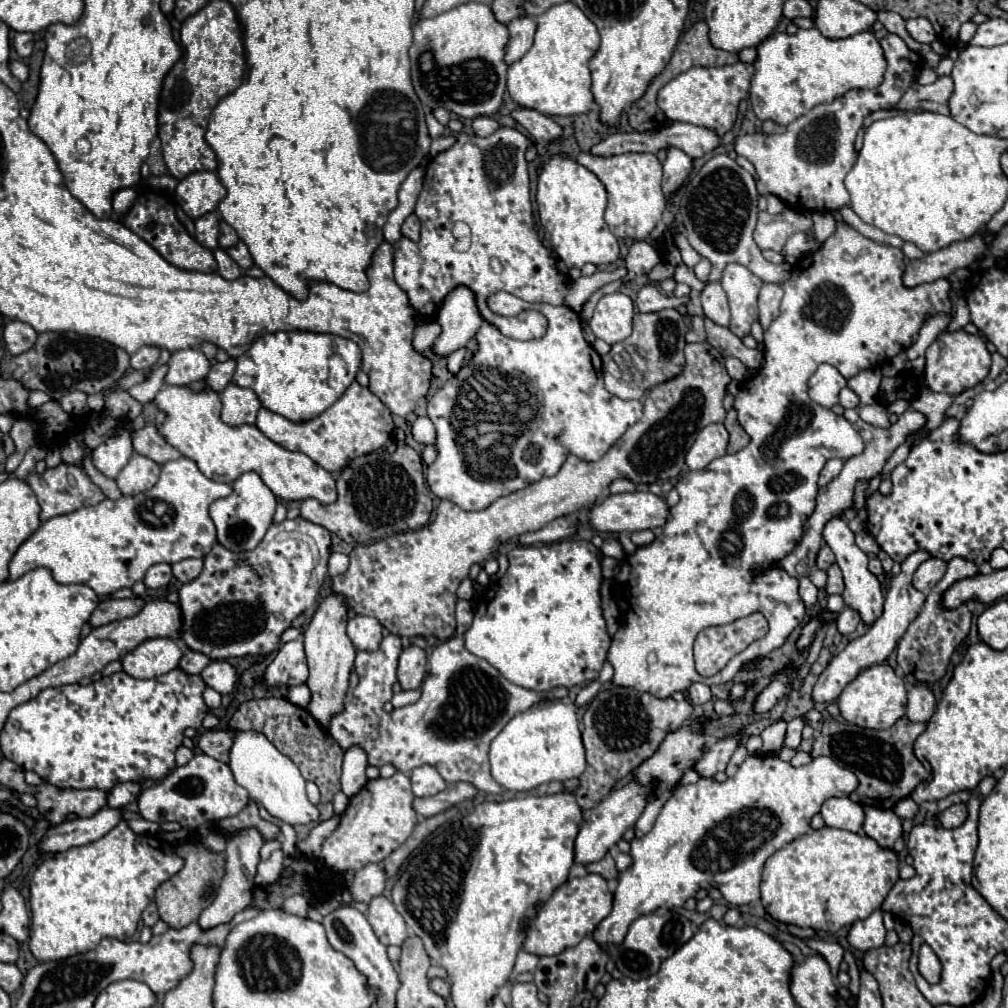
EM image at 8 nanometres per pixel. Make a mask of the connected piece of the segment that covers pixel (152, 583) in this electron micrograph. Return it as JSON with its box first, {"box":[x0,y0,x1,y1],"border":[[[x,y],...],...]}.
{"box":[144,564,172,588],"border":[[[168,564],[152,566],[152,568],[148,568],[148,572],[144,576],[146,588],[162,588],[162,586],[168,586],[170,580],[172,580],[172,570]]]}

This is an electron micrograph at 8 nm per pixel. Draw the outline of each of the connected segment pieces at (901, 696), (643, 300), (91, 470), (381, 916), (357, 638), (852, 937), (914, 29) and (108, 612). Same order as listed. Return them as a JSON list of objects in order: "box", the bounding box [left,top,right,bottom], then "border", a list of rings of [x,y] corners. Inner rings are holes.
[{"box":[838,664,906,728],"border":[[[876,664],[862,670],[840,694],[838,706],[842,716],[850,724],[860,724],[860,728],[890,728],[898,718],[906,714],[906,686],[904,680],[888,666]]]},{"box":[636,284,689,312],"border":[[[652,284],[644,286],[638,292],[638,298],[636,298],[636,306],[638,306],[640,312],[658,312],[658,310],[664,310],[664,308],[678,308],[679,306],[687,305],[688,302],[689,297],[676,298],[676,296],[662,294]]]},{"box":[84,458,122,500],"border":[[[86,458],[84,460],[84,470],[86,470],[86,474],[90,476],[90,480],[108,496],[108,498],[112,498],[112,500],[118,500],[120,496],[122,496],[122,492],[118,490],[118,486],[116,486],[116,482],[114,480],[110,480],[110,478],[106,478],[102,472],[98,472],[96,468],[94,468],[94,464],[92,464],[92,460],[90,458]]]},{"box":[368,896,408,946],"border":[[[376,896],[370,902],[368,922],[384,946],[390,944],[400,946],[408,938],[408,928],[404,924],[404,918],[396,912],[394,904],[384,896]]]},{"box":[348,616,382,650],"border":[[[354,616],[348,620],[348,636],[356,650],[376,650],[382,640],[382,626],[376,618]]]},{"box":[848,910,886,952],"border":[[[880,910],[872,912],[866,920],[854,922],[848,930],[850,946],[856,950],[862,950],[862,952],[866,952],[870,948],[884,946],[884,936],[886,936],[886,928],[882,924],[882,912]]]},{"box":[906,16,936,44],"border":[[[922,16],[920,18],[914,18],[914,20],[906,20],[906,30],[918,42],[932,44],[936,40],[936,32],[934,32],[932,24],[926,18],[922,18]]]},{"box":[90,596,144,626],"border":[[[132,596],[126,600],[116,600],[116,598],[102,600],[98,604],[98,608],[92,612],[90,624],[100,626],[100,624],[108,624],[112,620],[122,620],[122,618],[134,616],[142,610],[142,606],[144,606],[144,598],[140,598],[140,596]]]}]

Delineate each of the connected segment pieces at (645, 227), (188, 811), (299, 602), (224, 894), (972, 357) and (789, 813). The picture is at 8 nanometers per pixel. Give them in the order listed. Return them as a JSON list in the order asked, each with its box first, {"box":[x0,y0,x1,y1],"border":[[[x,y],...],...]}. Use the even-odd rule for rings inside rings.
[{"box":[576,152,666,240],"border":[[[582,152],[576,162],[594,172],[600,182],[608,188],[608,208],[604,214],[606,224],[612,234],[618,238],[630,240],[646,240],[656,224],[662,220],[666,210],[666,198],[662,194],[662,170],[656,154],[618,154],[618,156],[594,156],[590,152]]]},{"box":[138,754,248,828],"border":[[[196,754],[188,764],[176,766],[170,776],[166,776],[160,782],[144,788],[138,796],[138,812],[142,814],[142,818],[146,818],[150,822],[164,822],[164,820],[166,822],[178,822],[184,828],[198,828],[208,820],[216,822],[216,820],[222,820],[228,816],[236,816],[244,808],[244,804],[248,804],[248,794],[236,784],[228,764],[218,762],[206,754]]]},{"box":[178,516,330,660],"border":[[[302,516],[272,524],[264,540],[250,552],[232,552],[220,544],[204,556],[200,576],[178,590],[178,606],[182,612],[180,638],[194,652],[206,654],[210,660],[228,660],[240,656],[266,656],[280,648],[280,634],[292,626],[292,620],[314,606],[322,582],[328,574],[326,562],[330,556],[330,532],[324,526],[312,524]]]},{"box":[198,828,264,928],"border":[[[248,828],[244,832],[238,832],[236,836],[226,838],[226,876],[220,884],[216,900],[198,918],[198,924],[202,928],[212,928],[212,926],[218,926],[222,922],[232,920],[234,914],[242,912],[252,902],[252,888],[254,888],[252,878],[256,874],[256,866],[260,864],[258,852],[260,852],[262,844],[264,844],[264,838],[254,828]]]},{"box":[924,330,990,396],"border":[[[944,330],[926,350],[924,376],[926,384],[934,392],[946,392],[956,396],[966,388],[976,388],[988,376],[988,370],[990,370],[990,352],[986,350],[984,340],[980,340],[974,334],[968,334],[966,330],[956,330],[956,332]]]},{"box":[594,754,856,948],"border":[[[748,754],[738,772],[722,784],[700,778],[696,784],[680,786],[664,804],[654,828],[646,836],[630,842],[632,866],[618,874],[612,912],[594,930],[594,940],[604,948],[620,944],[620,940],[624,940],[624,932],[628,932],[628,924],[632,924],[636,916],[650,914],[660,906],[684,906],[684,902],[700,888],[718,888],[732,906],[756,902],[760,898],[760,874],[766,858],[798,836],[810,832],[810,818],[820,812],[820,804],[824,804],[824,800],[830,796],[848,796],[856,784],[856,776],[828,756],[818,756],[810,764],[794,768],[778,756]]]}]

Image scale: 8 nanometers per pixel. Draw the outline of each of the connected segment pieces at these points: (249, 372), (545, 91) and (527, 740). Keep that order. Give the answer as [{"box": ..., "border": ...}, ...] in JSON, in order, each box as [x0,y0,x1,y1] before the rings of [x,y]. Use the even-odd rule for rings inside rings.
[{"box":[234,330,362,420],"border":[[[292,330],[292,332],[274,332],[260,336],[248,352],[238,358],[238,366],[234,372],[234,382],[242,388],[250,388],[258,394],[264,408],[272,412],[280,412],[280,416],[288,416],[288,420],[308,420],[308,416],[316,416],[316,412],[324,412],[348,384],[356,378],[360,370],[362,354],[356,342],[336,336],[336,334],[316,334],[306,330]]]},{"box":[508,2,600,116],"border":[[[564,2],[548,8],[536,18],[532,48],[522,60],[508,68],[508,92],[512,100],[522,108],[532,108],[546,116],[586,114],[594,104],[588,62],[598,46],[600,34],[596,24],[586,18],[586,14],[574,2]]]},{"box":[490,700,584,792],"border":[[[556,700],[516,714],[490,746],[490,766],[494,780],[506,790],[526,792],[552,780],[578,778],[584,768],[584,746],[576,718],[576,706]]]}]

